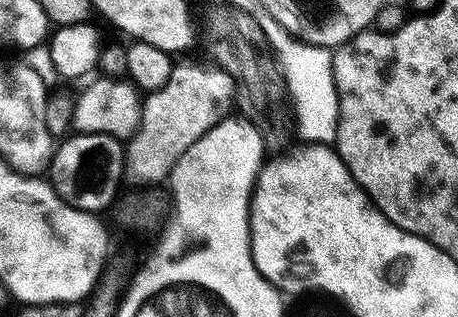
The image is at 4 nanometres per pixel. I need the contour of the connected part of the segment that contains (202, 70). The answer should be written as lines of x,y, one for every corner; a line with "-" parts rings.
179,61
172,68
172,76
168,76
168,84
164,88
149,91
142,103
142,119
138,125
138,131
128,139
124,149
126,151
126,170
135,178
135,183
150,184
146,182
165,183
169,179
172,168
216,124
223,122
236,106
236,83
234,78
217,64
205,66
202,62

